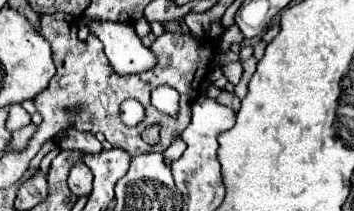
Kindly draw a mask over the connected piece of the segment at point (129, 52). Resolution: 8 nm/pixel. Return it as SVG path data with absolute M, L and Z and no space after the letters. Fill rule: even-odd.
M86 21L86 27L96 35L118 75L140 73L152 69L156 57L148 47L142 45L130 23L112 23L112 21Z

